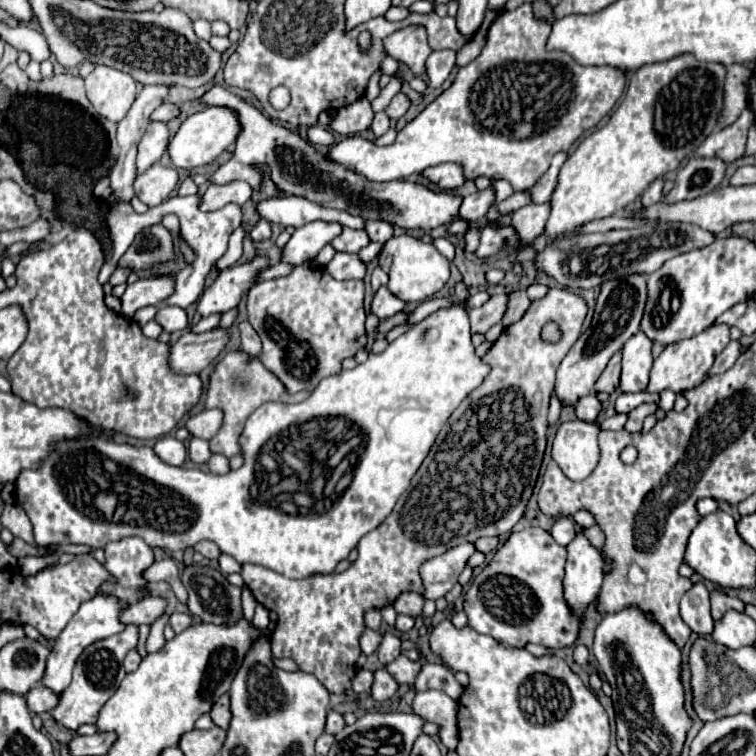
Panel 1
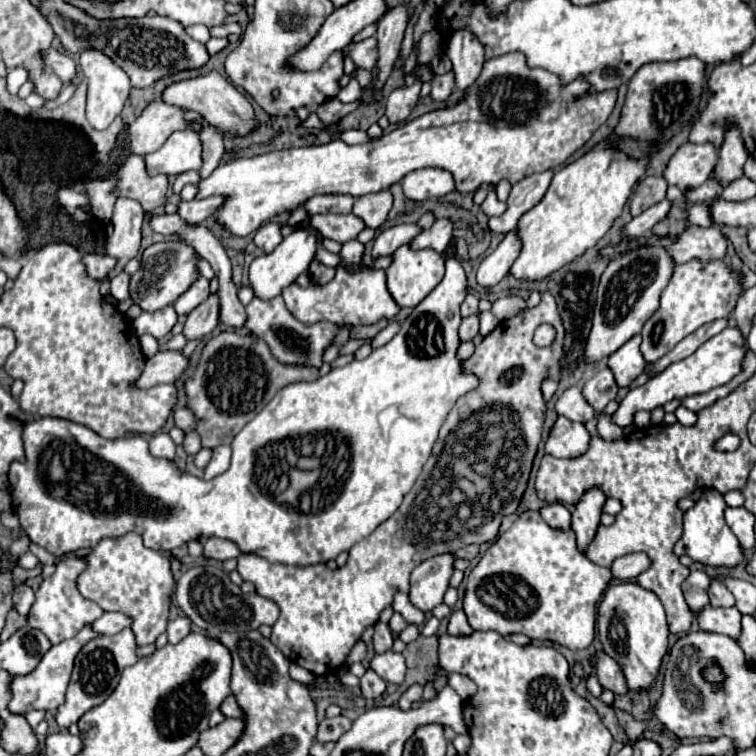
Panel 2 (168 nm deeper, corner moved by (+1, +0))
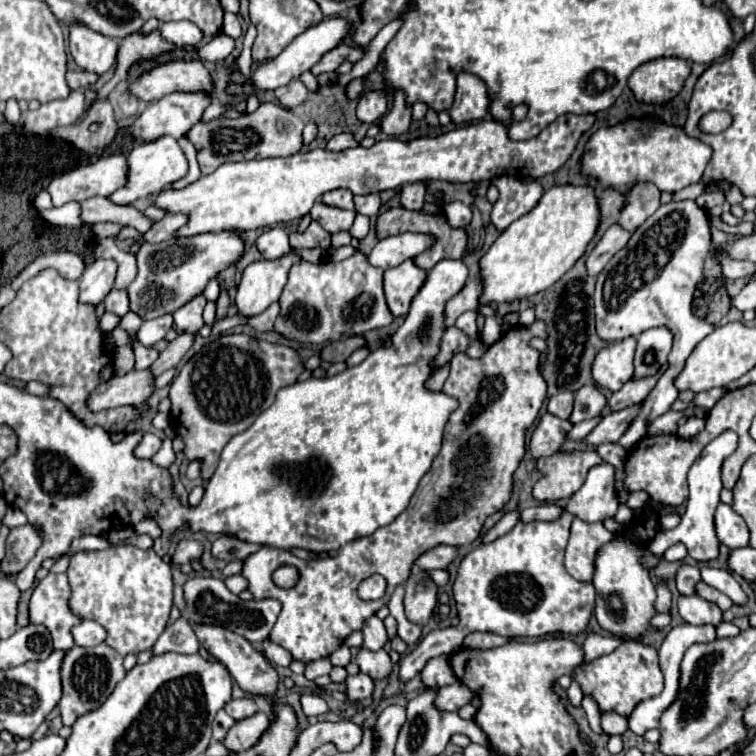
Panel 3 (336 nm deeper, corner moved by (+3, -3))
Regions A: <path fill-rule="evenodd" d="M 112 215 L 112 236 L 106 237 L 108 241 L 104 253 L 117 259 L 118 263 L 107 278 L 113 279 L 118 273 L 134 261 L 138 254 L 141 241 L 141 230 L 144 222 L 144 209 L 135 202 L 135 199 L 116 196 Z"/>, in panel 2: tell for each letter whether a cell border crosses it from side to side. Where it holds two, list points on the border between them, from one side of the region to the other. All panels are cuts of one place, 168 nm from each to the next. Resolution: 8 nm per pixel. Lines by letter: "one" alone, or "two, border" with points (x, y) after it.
A: one

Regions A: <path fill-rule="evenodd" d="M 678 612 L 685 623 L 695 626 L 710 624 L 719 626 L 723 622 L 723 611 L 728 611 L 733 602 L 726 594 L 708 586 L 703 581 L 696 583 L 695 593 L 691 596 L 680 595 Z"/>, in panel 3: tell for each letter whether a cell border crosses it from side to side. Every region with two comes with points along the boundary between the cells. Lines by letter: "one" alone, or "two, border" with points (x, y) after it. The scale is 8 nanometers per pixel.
A: two, border (694, 593), (712, 601), (723, 610)

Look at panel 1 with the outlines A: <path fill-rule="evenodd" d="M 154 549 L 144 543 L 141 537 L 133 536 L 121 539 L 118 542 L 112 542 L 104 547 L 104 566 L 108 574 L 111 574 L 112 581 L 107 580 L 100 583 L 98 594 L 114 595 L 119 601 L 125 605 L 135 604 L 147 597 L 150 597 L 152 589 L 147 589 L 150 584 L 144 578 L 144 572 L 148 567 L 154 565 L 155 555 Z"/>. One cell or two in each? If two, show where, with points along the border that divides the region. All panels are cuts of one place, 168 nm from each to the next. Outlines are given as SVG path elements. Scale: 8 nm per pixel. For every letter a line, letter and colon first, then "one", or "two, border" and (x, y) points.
A: one

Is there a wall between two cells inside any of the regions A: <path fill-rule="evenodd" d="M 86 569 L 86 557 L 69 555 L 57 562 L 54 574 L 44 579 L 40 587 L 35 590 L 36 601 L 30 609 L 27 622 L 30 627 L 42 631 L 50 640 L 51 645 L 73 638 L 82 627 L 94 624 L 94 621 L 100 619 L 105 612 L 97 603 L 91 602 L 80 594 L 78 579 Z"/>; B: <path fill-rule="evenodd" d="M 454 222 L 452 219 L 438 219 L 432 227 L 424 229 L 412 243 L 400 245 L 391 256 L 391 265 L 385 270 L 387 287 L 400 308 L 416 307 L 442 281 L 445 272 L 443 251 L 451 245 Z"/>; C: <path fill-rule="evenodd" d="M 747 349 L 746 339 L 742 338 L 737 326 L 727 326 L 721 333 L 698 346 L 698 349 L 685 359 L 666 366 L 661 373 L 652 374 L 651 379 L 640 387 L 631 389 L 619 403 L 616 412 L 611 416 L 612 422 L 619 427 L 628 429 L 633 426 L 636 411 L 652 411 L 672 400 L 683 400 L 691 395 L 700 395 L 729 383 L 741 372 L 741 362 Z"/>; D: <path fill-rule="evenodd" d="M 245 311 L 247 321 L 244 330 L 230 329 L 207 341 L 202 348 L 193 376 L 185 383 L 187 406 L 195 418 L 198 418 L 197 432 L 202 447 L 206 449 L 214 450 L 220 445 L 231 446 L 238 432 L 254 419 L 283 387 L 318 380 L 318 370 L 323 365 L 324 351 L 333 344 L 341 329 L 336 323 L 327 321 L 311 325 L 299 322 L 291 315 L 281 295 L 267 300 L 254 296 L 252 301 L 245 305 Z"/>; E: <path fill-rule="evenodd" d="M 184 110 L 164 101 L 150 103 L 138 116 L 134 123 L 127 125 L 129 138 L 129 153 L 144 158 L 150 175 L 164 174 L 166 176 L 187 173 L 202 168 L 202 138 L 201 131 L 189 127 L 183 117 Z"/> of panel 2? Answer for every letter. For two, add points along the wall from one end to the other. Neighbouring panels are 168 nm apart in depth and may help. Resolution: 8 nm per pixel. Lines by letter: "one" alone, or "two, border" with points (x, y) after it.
A: one
B: two, border (408, 244), (415, 248), (428, 247), (442, 253)
C: one
D: two, border (243, 330), (261, 338), (269, 348), (269, 352), (280, 362), (313, 366), (317, 370)
E: two, border (188, 125), (180, 130), (176, 130), (157, 149), (143, 157)

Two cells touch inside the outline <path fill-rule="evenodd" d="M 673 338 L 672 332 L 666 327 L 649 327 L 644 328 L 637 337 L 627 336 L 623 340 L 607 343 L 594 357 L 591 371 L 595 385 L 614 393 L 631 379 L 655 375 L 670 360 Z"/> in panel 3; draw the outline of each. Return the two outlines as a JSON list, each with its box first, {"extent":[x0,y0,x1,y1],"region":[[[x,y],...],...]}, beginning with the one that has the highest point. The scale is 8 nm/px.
[{"extent":[632,327,673,379],"region":[[[649,327],[637,335],[632,379],[655,375],[670,360],[673,334],[666,327]]]},{"extent":[591,336,636,393],"region":[[[627,336],[600,349],[591,368],[595,385],[614,393],[630,381],[634,374],[636,345],[636,337]]]}]

